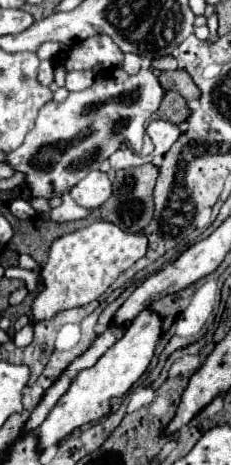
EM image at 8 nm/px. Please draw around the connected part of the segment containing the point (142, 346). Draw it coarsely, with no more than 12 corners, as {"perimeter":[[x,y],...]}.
{"perimeter":[[141,311],[77,373],[37,429],[39,449],[99,421],[147,371],[161,337]]}

